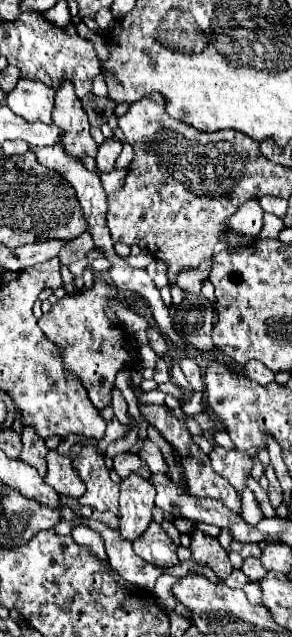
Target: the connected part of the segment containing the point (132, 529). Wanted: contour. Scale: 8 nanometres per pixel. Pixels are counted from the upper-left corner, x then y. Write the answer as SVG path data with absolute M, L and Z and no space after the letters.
M128 476L120 484L120 532L124 540L136 540L152 520L154 486L142 476Z

